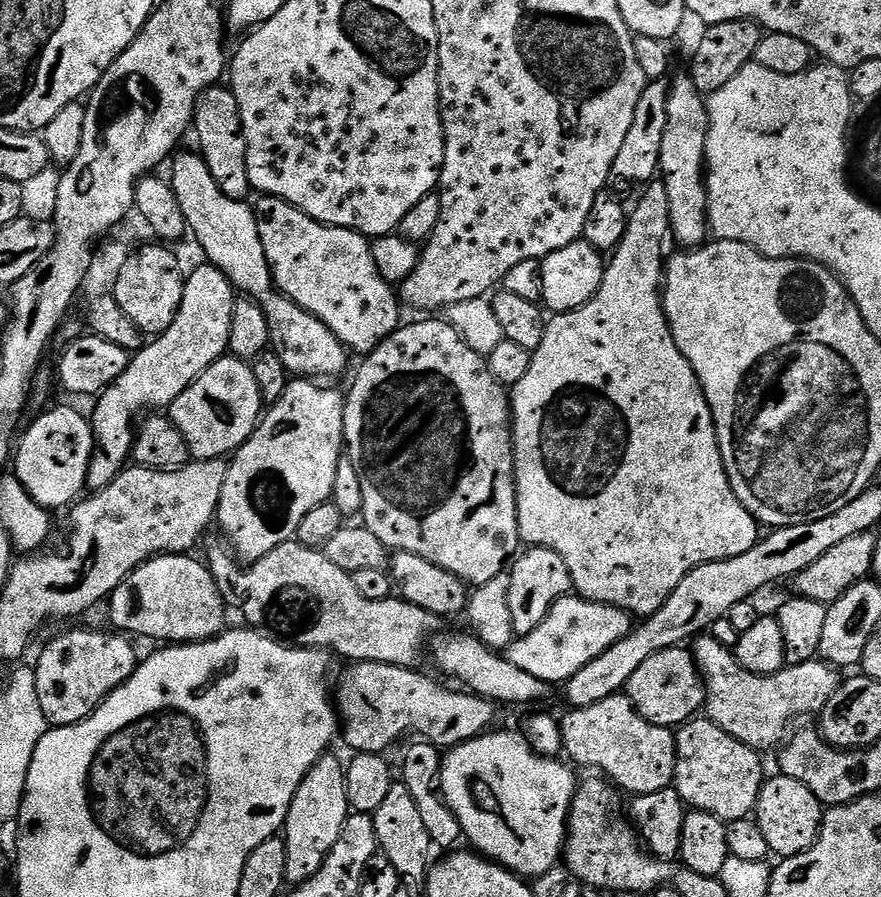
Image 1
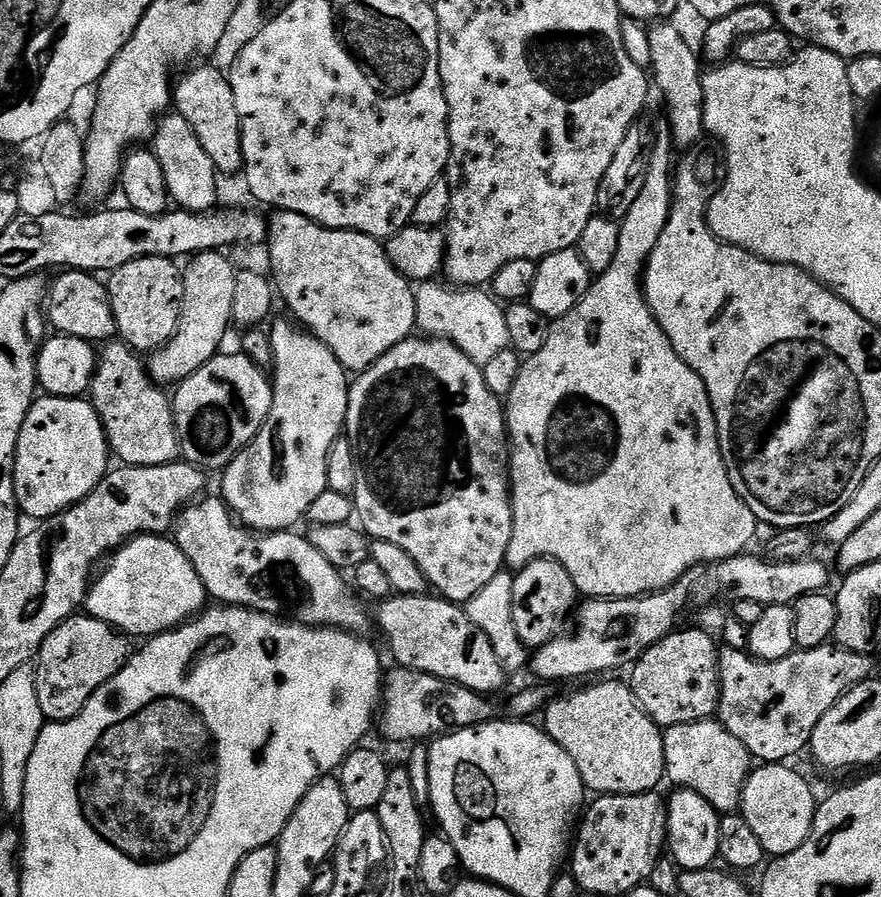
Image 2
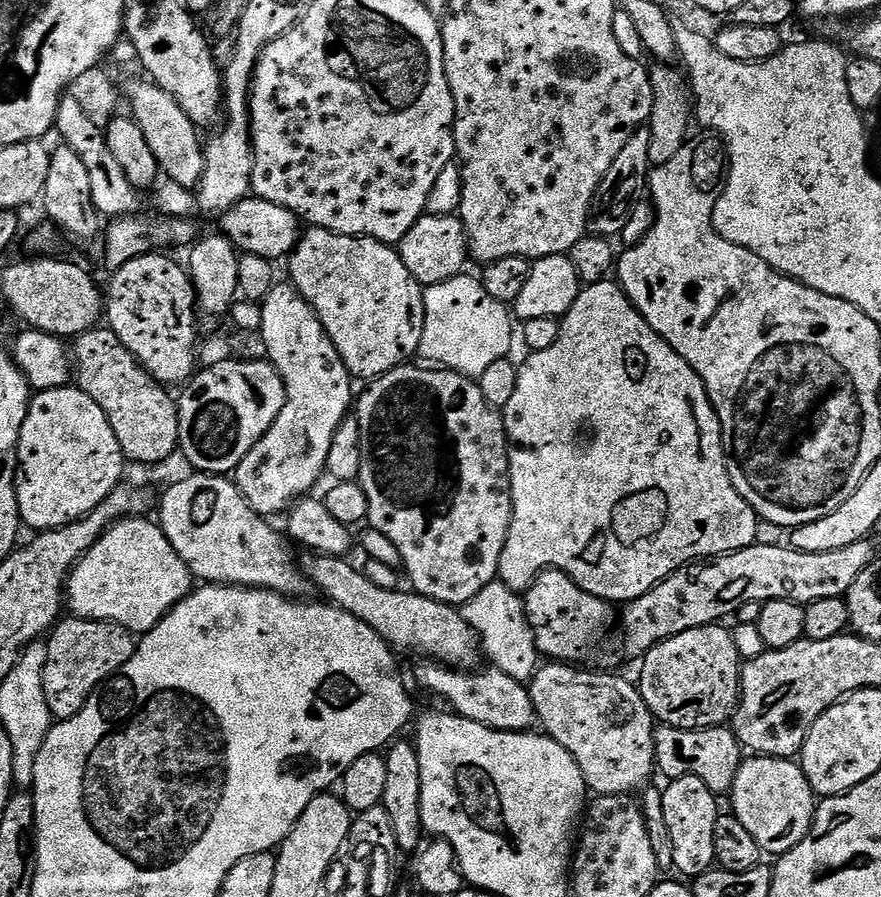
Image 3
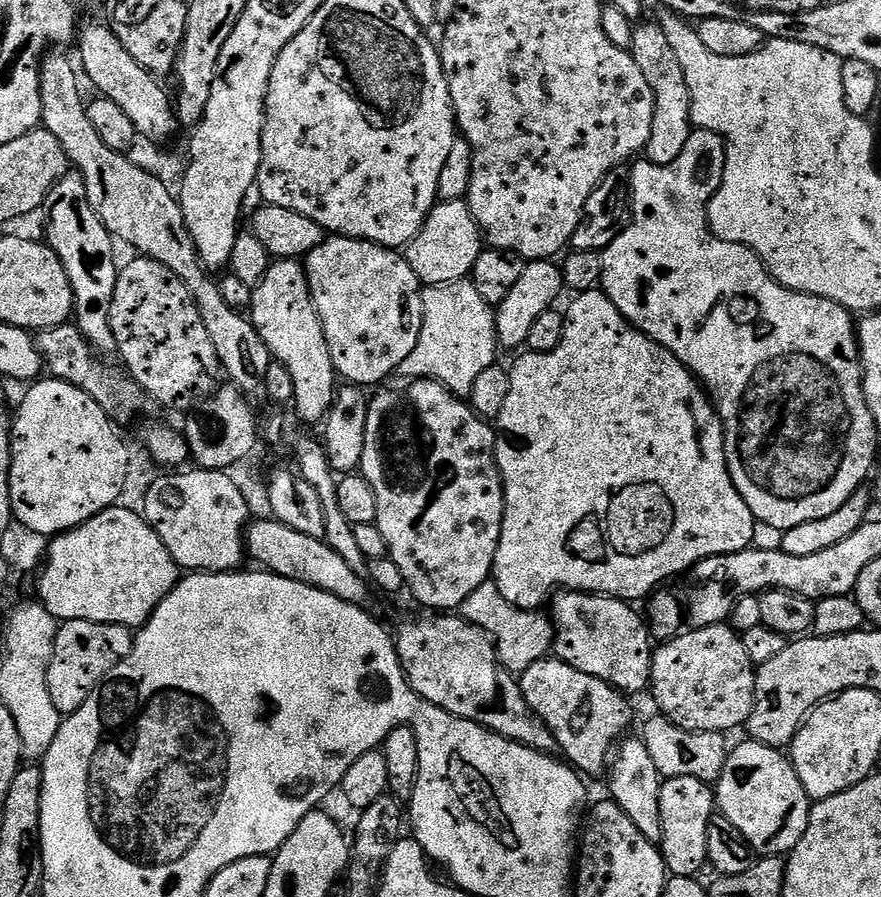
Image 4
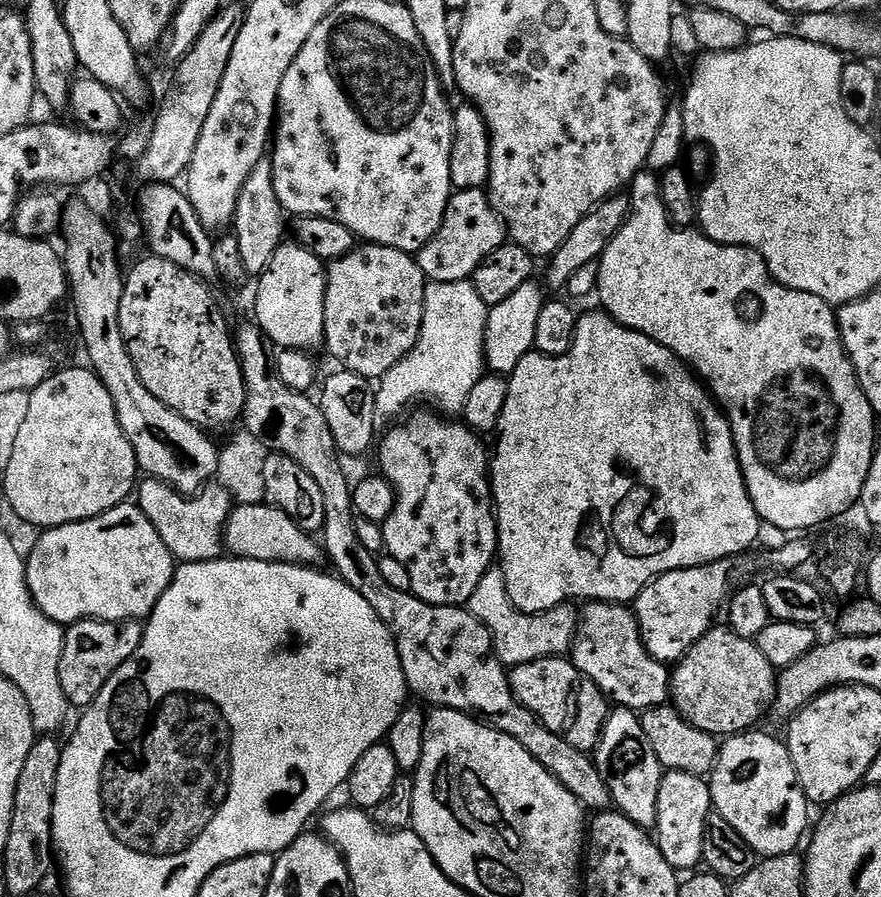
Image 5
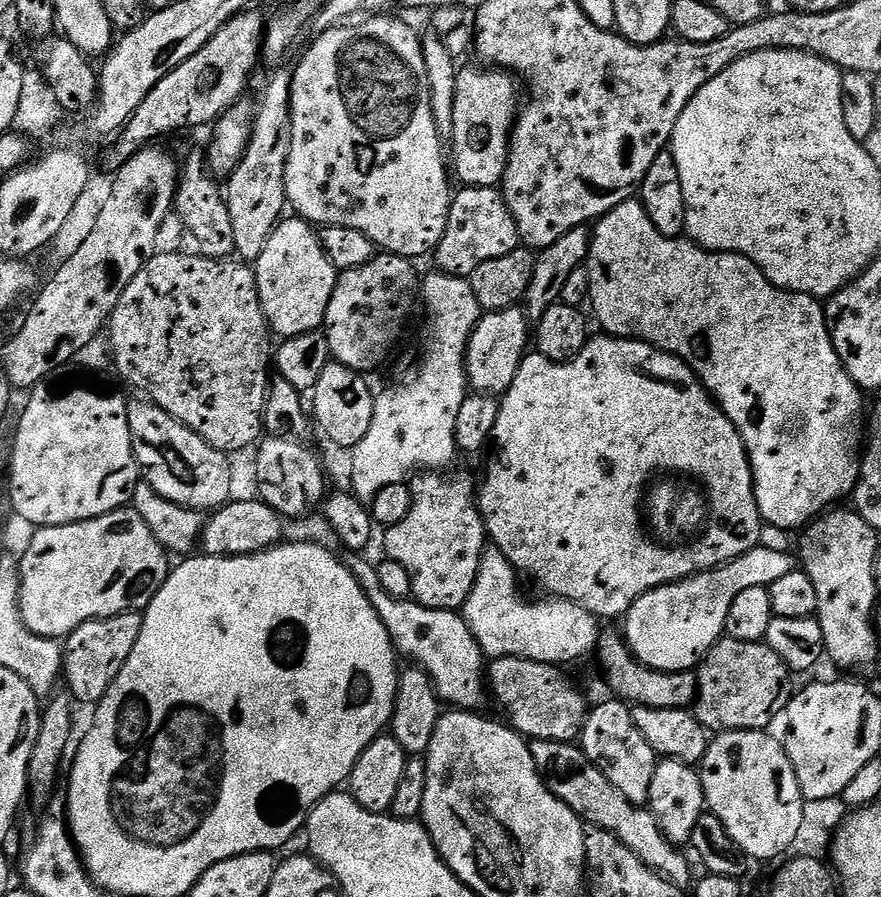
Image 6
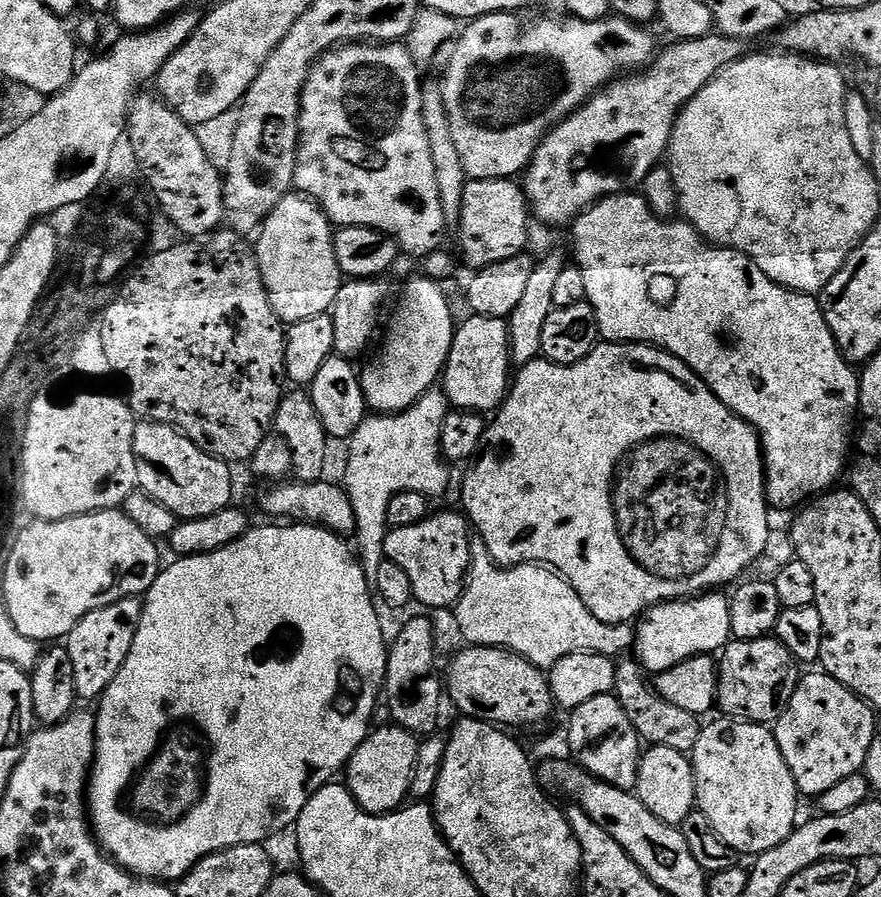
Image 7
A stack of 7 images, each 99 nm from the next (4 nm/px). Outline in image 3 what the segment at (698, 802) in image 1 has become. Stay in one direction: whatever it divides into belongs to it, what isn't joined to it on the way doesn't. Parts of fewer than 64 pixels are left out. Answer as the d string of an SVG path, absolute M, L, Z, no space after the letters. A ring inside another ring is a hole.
M731 727L695 728L682 730L681 728L655 729L656 739L656 768L669 781L677 780L683 776L702 778L706 786L717 794L728 794L732 791L732 783L740 769L742 759L742 745L732 733Z

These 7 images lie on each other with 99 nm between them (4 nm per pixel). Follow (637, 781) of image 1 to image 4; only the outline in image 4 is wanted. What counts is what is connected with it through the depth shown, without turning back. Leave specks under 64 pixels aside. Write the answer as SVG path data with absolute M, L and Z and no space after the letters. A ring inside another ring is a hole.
M555 658L534 662L534 666L522 673L518 683L526 702L543 718L548 729L554 734L559 751L565 752L563 755L567 763L585 777L596 776L603 768L605 771L609 767L610 753L614 745L627 733L624 731L632 724L632 708L628 705L629 697L625 693L611 688L606 682L590 674L582 674L582 670L574 670L574 666Z

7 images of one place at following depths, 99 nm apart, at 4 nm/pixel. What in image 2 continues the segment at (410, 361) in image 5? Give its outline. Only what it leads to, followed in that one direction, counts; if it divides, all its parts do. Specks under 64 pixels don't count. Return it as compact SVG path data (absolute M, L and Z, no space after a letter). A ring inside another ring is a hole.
M420 282L415 285L414 291L416 326L425 337L449 340L462 350L462 354L481 366L509 347L505 305L491 291L449 286L444 282Z

